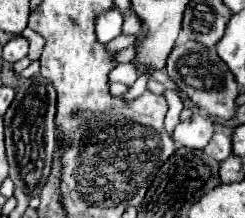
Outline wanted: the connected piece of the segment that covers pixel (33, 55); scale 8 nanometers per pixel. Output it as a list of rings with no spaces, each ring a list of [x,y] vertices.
[[[26,28],[26,30],[22,32],[22,36],[29,42],[28,58],[30,58],[30,60],[39,60],[44,48],[44,38],[42,38],[38,32],[32,32],[30,28]]]

